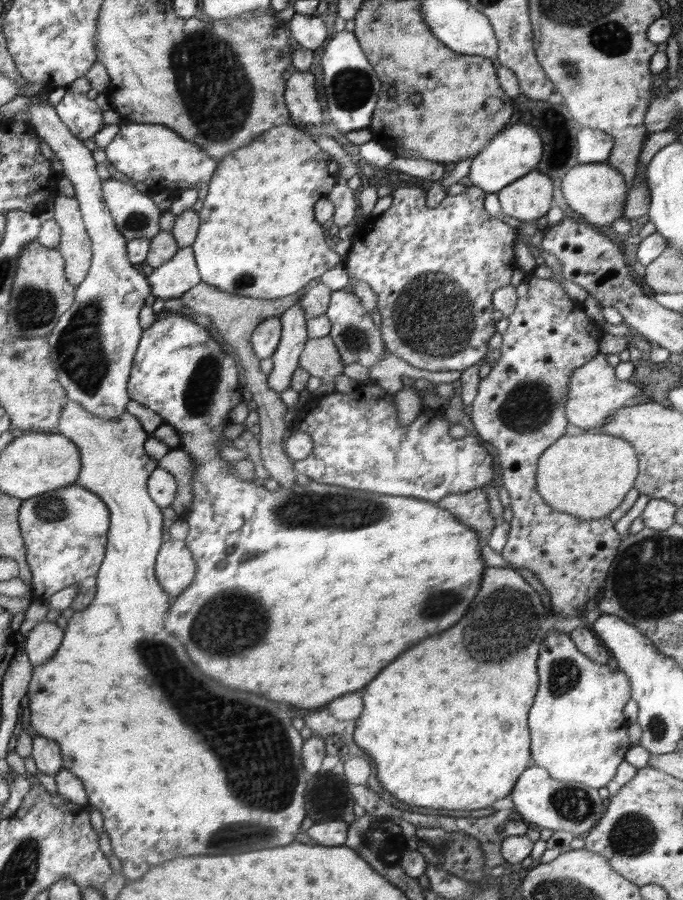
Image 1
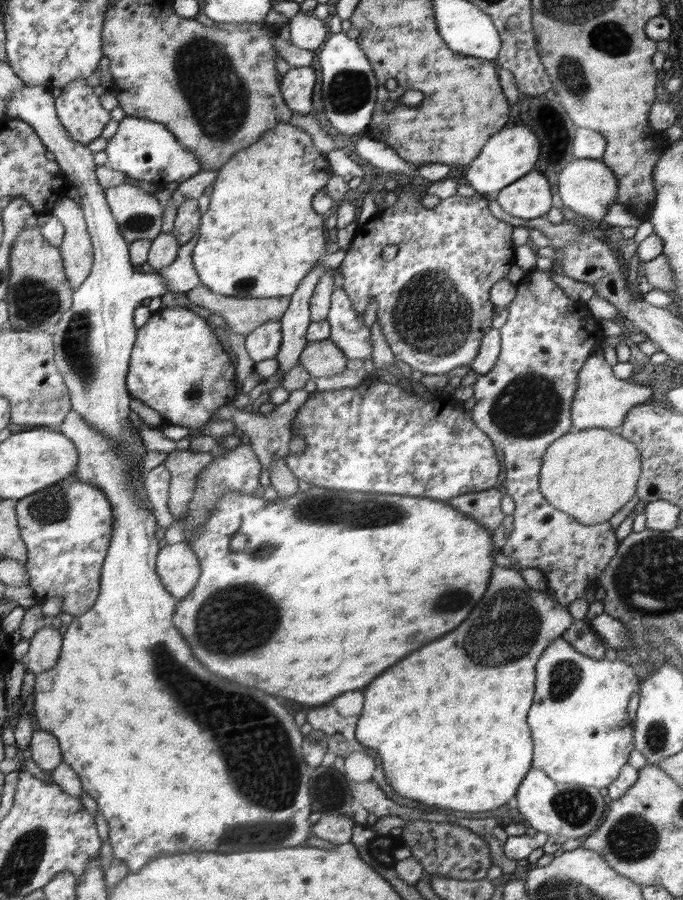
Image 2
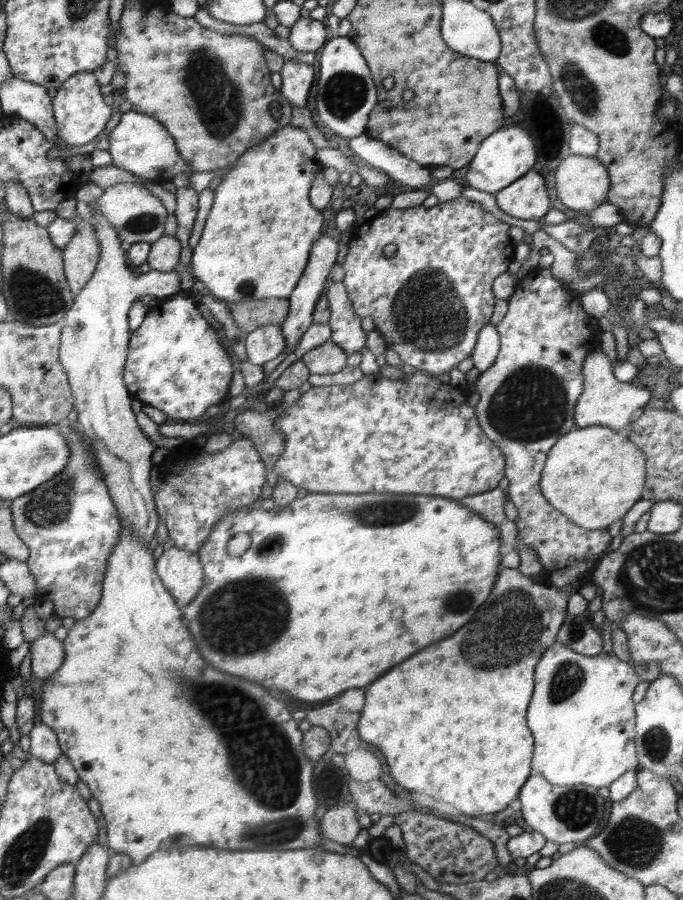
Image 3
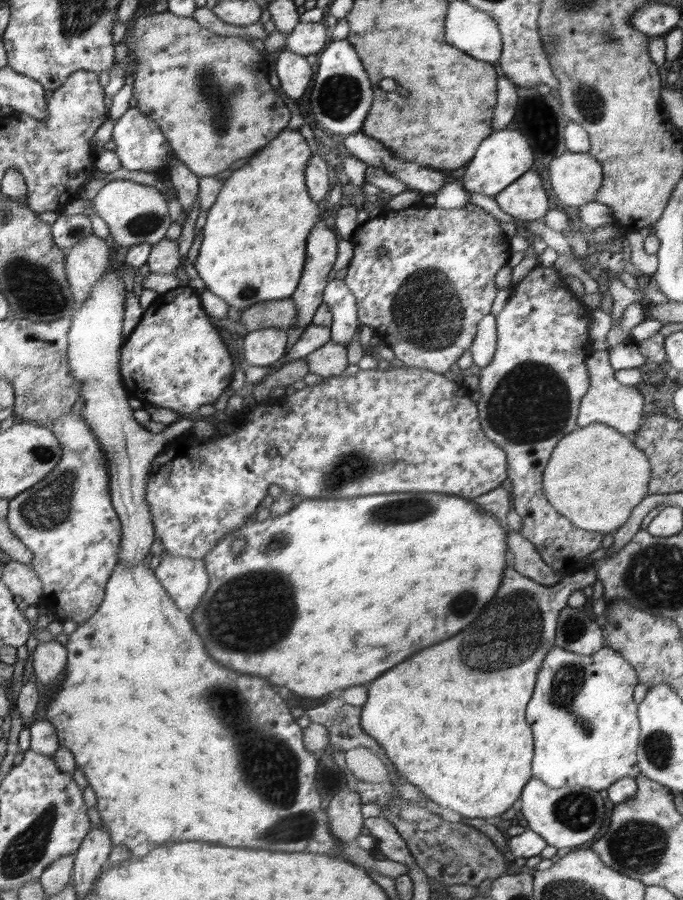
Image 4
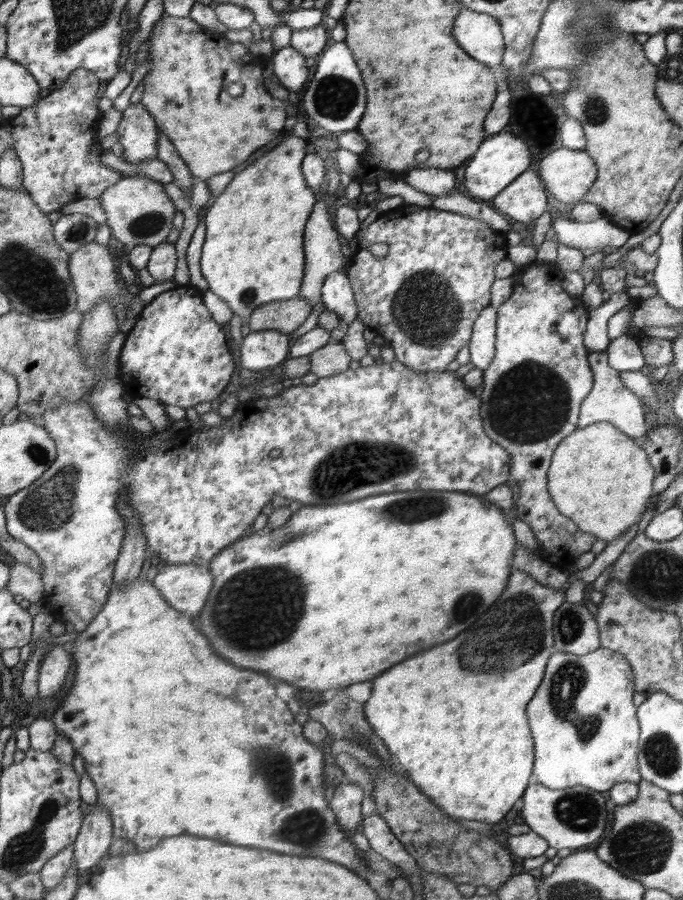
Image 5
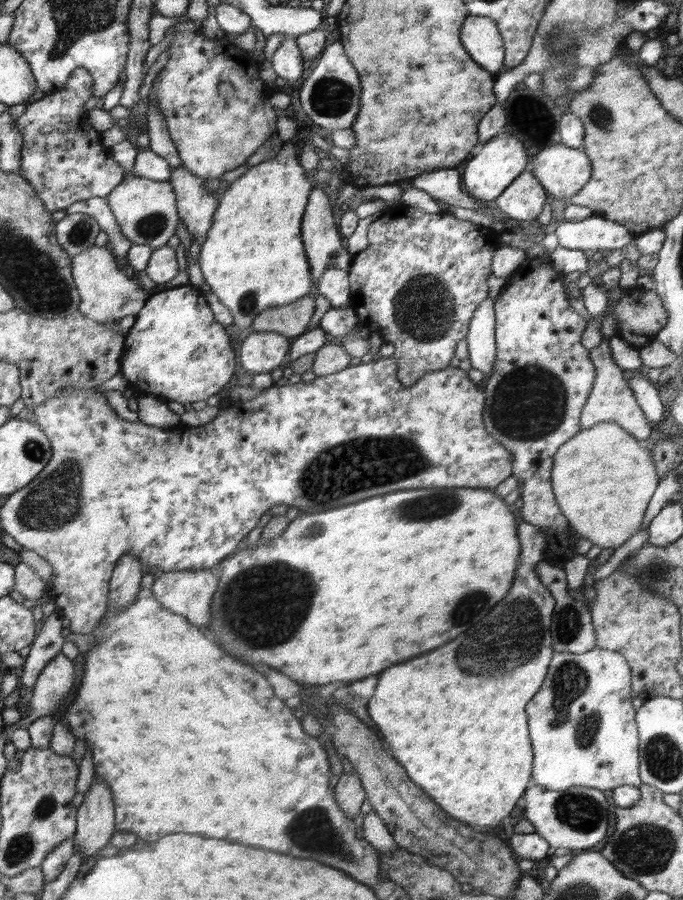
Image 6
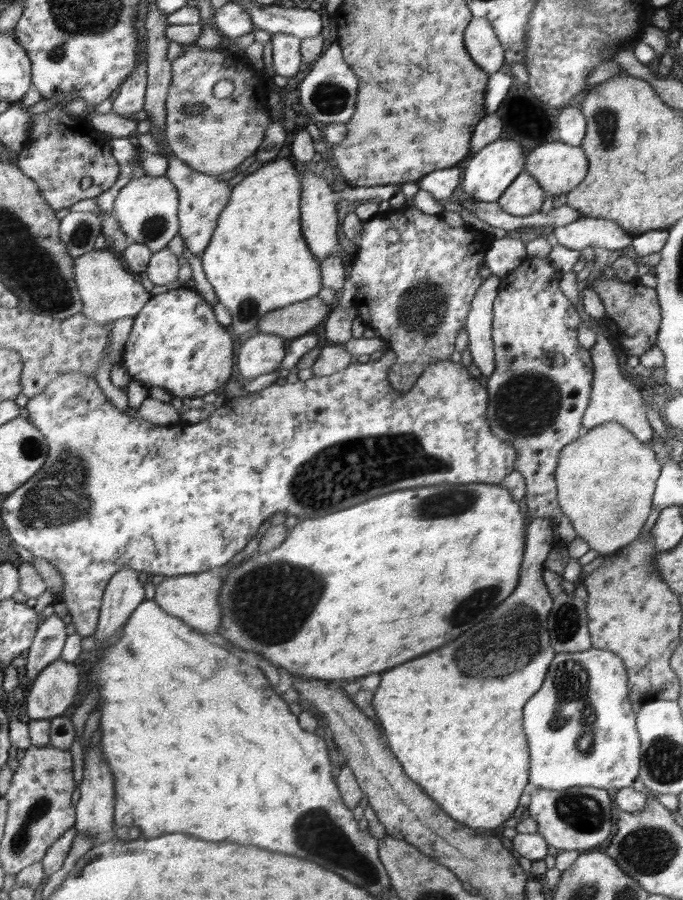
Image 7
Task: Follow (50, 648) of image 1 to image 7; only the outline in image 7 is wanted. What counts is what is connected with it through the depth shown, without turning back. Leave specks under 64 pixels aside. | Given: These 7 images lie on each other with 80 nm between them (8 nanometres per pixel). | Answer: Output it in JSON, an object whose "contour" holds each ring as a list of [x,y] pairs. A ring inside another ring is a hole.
{"contour":[[[58,659],[35,678],[27,696],[29,720],[52,719],[60,716],[78,692],[78,670],[74,664]]]}

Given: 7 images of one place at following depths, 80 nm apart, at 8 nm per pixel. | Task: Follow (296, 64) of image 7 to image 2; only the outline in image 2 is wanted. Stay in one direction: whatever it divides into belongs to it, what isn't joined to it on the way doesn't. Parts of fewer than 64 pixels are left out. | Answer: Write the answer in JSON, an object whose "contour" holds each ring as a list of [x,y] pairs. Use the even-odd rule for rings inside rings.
{"contour":[[[308,66],[291,67],[282,79],[285,102],[294,113],[308,114],[312,110],[314,69]]]}

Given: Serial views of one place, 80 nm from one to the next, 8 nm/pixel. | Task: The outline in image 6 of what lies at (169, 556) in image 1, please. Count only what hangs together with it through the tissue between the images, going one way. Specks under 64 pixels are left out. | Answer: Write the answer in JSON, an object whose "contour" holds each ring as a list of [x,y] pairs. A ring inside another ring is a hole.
{"contour":[[[216,565],[214,569],[198,569],[198,570],[181,570],[164,572],[158,579],[154,581],[151,588],[154,598],[158,599],[158,602],[162,602],[162,606],[166,607],[166,610],[172,612],[172,614],[180,614],[184,618],[188,619],[194,626],[210,626],[210,614],[213,612],[213,594],[217,592],[217,586],[220,582],[220,578],[217,575],[219,573],[219,565]]]}

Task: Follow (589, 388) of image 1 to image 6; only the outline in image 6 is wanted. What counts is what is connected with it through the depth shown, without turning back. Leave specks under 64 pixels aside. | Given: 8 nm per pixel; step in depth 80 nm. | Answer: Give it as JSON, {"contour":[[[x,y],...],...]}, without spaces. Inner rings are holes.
{"contour":[[[605,336],[602,338],[600,346],[589,351],[589,357],[595,366],[595,381],[579,418],[581,428],[587,429],[601,422],[614,421],[628,434],[644,441],[652,432],[650,421],[640,409],[633,390],[624,379],[623,370],[614,364],[609,341]]]}

